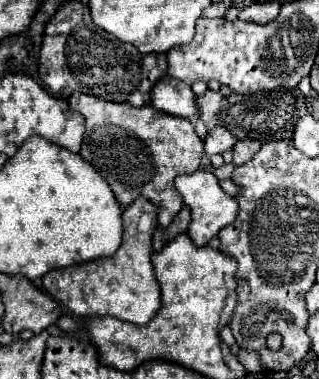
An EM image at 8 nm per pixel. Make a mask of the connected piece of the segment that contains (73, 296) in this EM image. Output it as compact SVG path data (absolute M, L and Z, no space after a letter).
M136 199L122 213L124 239L110 259L98 259L66 269L54 269L42 277L44 291L66 305L78 317L116 317L134 325L146 325L162 307L160 285L152 267L152 233L156 229L156 207L148 199Z

